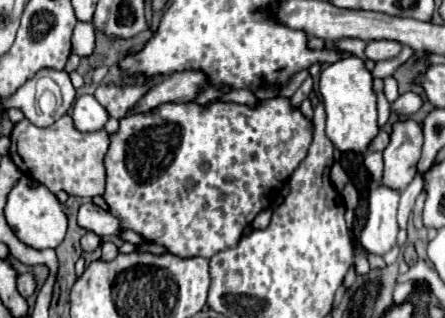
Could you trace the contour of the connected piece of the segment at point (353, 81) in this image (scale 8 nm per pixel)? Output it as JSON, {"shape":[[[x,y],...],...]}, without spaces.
{"shape":[[[347,55],[341,57],[339,61],[335,61],[333,65],[325,67],[321,71],[321,79],[319,79],[319,93],[325,105],[325,113],[327,113],[327,137],[333,141],[333,145],[341,151],[357,151],[357,153],[365,153],[367,145],[371,143],[371,139],[377,135],[379,127],[377,127],[377,97],[373,91],[373,75],[371,71],[365,67],[365,61],[361,57],[355,55]]]}

